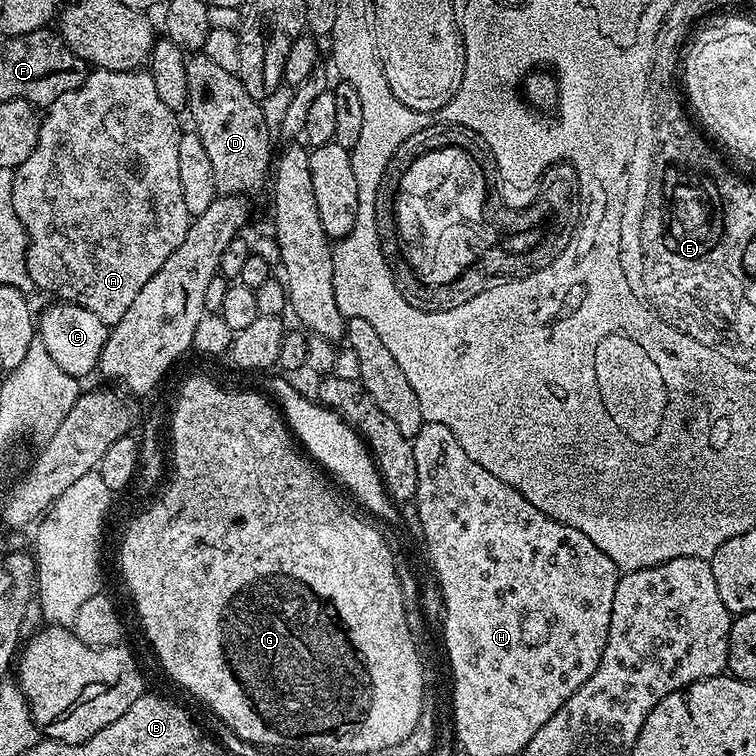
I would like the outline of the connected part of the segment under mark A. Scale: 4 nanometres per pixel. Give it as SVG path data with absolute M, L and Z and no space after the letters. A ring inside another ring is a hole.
M105 68L89 71L88 77L74 90L64 92L47 105L40 121L40 134L34 146L34 154L26 158L12 173L12 205L28 236L28 253L26 254L26 270L33 285L44 292L53 292L53 297L61 301L77 304L90 314L98 314L102 322L109 326L119 322L122 314L130 310L130 302L138 295L138 290L158 274L162 262L182 246L182 238L186 238L186 230L190 217L186 210L186 202L182 202L182 182L178 178L178 142L182 135L182 127L177 113L171 112L158 98L158 90L154 90L154 78L146 70L135 72L111 72Z

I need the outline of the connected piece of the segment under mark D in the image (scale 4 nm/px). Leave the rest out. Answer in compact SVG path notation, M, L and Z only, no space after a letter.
M202 54L187 57L186 94L188 95L187 115L192 115L191 127L202 138L202 146L210 157L210 167L214 169L214 186L221 196L244 196L248 192L256 192L265 187L274 164L272 152L272 136L270 126L264 117L261 101L250 98L237 73L222 70L210 58Z

